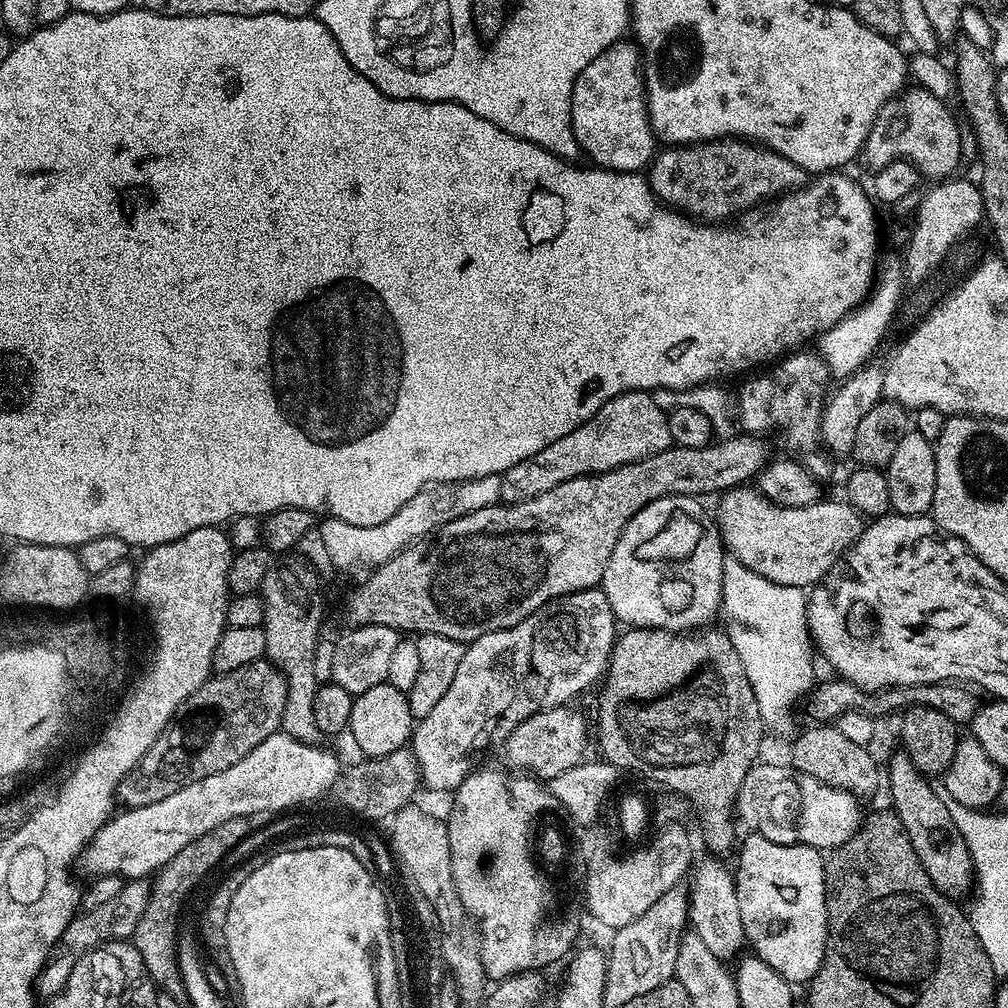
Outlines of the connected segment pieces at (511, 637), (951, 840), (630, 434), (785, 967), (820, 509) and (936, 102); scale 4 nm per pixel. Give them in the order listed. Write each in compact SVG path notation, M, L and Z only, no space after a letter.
M599 587L585 588L583 592L571 592L565 596L560 596L557 600L551 600L549 604L542 605L537 612L530 614L526 618L522 618L522 622L518 622L518 626L513 628L503 628L502 630L494 630L490 634L482 634L482 638L471 641L465 647L462 654L462 662L458 665L458 670L454 674L454 682L450 682L450 690L446 690L443 698L434 706L434 710L430 710L430 714L426 714L426 718L422 718L415 725L410 741L410 751L413 758L418 762L420 767L420 779L423 787L433 788L436 792L455 793L460 783L464 781L470 771L468 765L468 755L476 748L476 739L485 732L486 735L492 736L504 724L503 731L505 733L512 732L514 726L518 726L522 722L526 722L526 718L530 718L536 712L543 712L545 708L559 708L572 702L579 692L584 692L592 683L599 681L605 675L608 666L608 657L612 655L612 646L618 639L618 621L610 602L604 597L603 591Z
M897 750L886 764L886 788L892 795L891 807L896 817L902 822L906 834L910 838L910 846L914 846L914 854L918 854L918 862L930 874L930 882L943 896L961 898L973 891L974 869L972 867L972 855L962 838L962 834L954 826L950 818L950 810L945 797L932 792L927 784L925 773L915 768L907 752Z
M629 390L606 402L606 406L602 406L586 422L582 422L578 430L570 430L570 434L558 438L558 442L550 442L550 446L538 450L538 454L534 454L529 460L524 460L504 471L500 476L500 500L505 504L517 504L538 494L546 494L554 490L554 486L562 486L562 482L567 480L579 476L598 476L601 472L609 472L633 464L644 460L647 456L665 452L671 447L673 443L668 429L667 415L658 406L654 406L651 395L647 391Z
M748 834L739 845L740 865L734 868L738 910L742 910L745 941L751 951L793 985L811 981L820 968L828 937L826 886L821 849L805 844L779 844Z
M741 486L729 488L719 500L714 519L727 555L770 582L801 590L819 585L836 555L838 560L866 527L865 517L843 499L824 498L810 506L784 508L767 500L755 487Z
M923 87L910 88L903 93L900 116L893 118L889 128L884 128L883 119L880 118L872 123L868 141L860 149L859 163L864 163L869 173L875 174L895 160L911 160L921 177L951 177L955 173L952 171L960 164L960 128L943 99L935 97Z

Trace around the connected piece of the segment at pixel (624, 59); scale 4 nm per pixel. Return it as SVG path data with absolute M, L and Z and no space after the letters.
M617 42L598 54L574 82L572 91L572 129L580 151L589 156L593 165L608 168L611 172L640 172L649 167L653 159L652 127L648 124L648 106L644 98L642 56L635 43Z

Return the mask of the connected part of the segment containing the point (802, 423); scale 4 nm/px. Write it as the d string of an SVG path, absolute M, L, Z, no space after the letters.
M796 350L773 363L761 376L753 375L740 388L738 394L738 420L745 433L765 434L777 428L784 435L784 444L792 452L801 452L802 463L813 476L824 478L828 472L827 455L812 452L820 444L820 420L824 416L826 392L824 383L830 380L827 365L819 355L808 350Z

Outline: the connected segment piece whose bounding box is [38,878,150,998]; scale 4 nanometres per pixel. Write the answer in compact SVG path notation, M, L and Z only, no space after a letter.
M147 879L128 880L122 892L110 899L110 902L105 902L97 908L88 911L81 911L79 914L73 916L70 923L66 926L66 930L60 935L60 944L62 947L49 959L48 963L40 971L38 977L39 991L41 988L46 994L45 997L48 998L63 993L67 989L70 974L77 971L78 964L76 964L76 959L83 952L88 952L91 948L98 947L119 924L124 928L128 928L128 930L134 930L146 910L149 895L150 884Z

